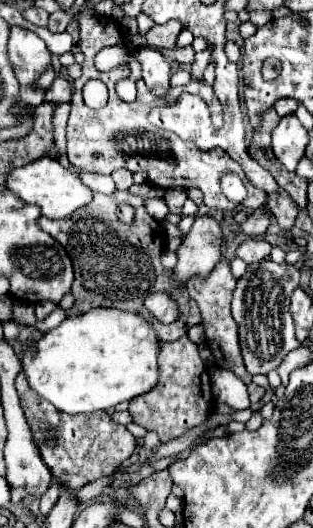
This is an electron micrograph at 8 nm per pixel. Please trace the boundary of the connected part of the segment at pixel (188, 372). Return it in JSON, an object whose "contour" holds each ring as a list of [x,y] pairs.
{"contour":[[[181,337],[173,343],[161,343],[159,375],[161,375],[159,383],[149,393],[129,403],[129,413],[133,423],[145,427],[147,431],[155,431],[161,443],[167,443],[209,417],[213,395],[211,395],[211,381],[205,363],[199,357],[197,345],[187,337]]]}

